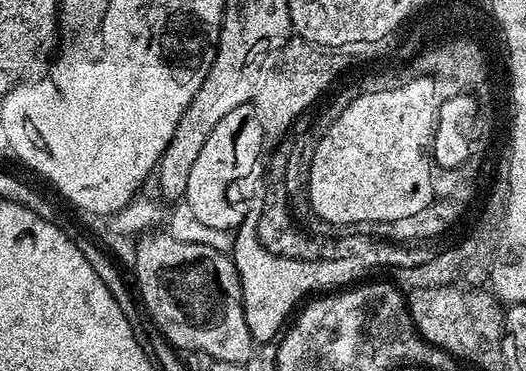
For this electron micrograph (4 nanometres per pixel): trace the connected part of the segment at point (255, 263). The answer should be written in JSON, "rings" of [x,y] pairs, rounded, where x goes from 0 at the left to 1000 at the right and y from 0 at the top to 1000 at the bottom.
{"rings":[[[485,555],[464,569],[462,593],[441,650],[439,687],[458,755],[466,873],[473,873],[473,895],[485,925],[500,927],[515,919],[521,925],[532,908],[534,892],[578,806],[622,782],[614,768],[622,749],[614,749],[614,728],[599,728],[599,717],[576,717],[580,701],[527,690],[500,666],[485,620],[490,580],[492,563]]]}

